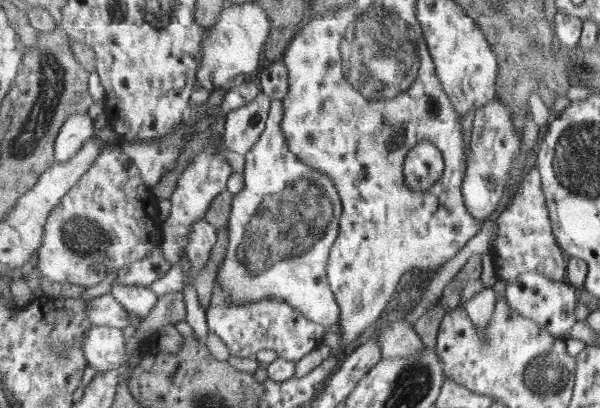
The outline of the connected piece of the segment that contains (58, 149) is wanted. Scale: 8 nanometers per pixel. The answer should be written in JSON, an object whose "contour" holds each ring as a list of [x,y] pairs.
{"contour":[[[87,113],[68,117],[55,142],[56,161],[67,163],[78,154],[84,143],[94,137],[95,121]]]}

